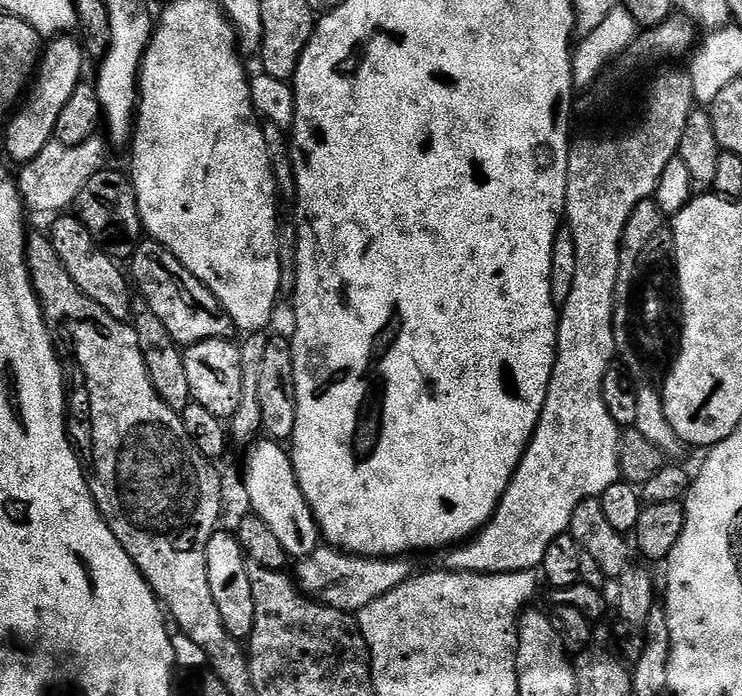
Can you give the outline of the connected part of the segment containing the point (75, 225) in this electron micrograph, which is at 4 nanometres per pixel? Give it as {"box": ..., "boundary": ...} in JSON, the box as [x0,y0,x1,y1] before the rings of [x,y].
{"box":[50,214,134,321],"boundary":[[[60,214],[53,220],[56,221],[52,224],[50,235],[54,242],[54,250],[58,253],[62,266],[66,266],[66,274],[74,278],[74,286],[78,286],[78,290],[82,290],[86,298],[98,302],[98,306],[102,306],[106,314],[127,321],[133,315],[134,292],[130,287],[129,277],[120,273],[120,268],[116,265],[119,263],[113,257],[107,256],[103,248],[98,246],[98,242],[94,242],[94,234],[86,230],[79,216]]]}

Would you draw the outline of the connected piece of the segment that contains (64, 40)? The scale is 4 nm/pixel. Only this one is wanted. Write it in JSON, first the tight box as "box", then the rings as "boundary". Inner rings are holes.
{"box":[3,34,86,166],"boundary":[[[61,34],[47,41],[34,83],[27,93],[26,103],[9,120],[8,131],[3,133],[4,148],[8,151],[10,159],[17,160],[17,165],[23,166],[29,160],[38,158],[44,147],[53,143],[58,126],[58,114],[62,114],[62,106],[70,102],[70,94],[74,94],[74,90],[82,82],[80,71],[83,70],[84,64],[86,65],[86,57],[81,41],[71,40],[72,38],[71,35]]]}

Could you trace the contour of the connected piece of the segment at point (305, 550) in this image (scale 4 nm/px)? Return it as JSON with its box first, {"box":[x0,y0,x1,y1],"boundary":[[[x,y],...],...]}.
{"box":[244,438,321,562],"boundary":[[[267,438],[247,445],[244,456],[244,492],[252,503],[251,511],[270,526],[270,531],[282,542],[286,554],[296,562],[306,559],[315,548],[321,547],[320,528],[312,516],[310,506],[298,486],[291,455],[279,443]]]}

